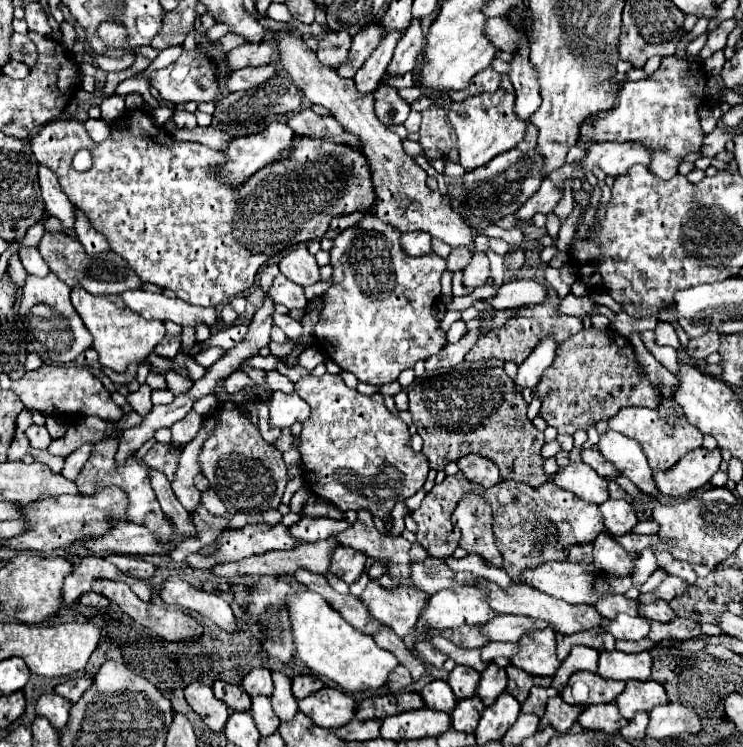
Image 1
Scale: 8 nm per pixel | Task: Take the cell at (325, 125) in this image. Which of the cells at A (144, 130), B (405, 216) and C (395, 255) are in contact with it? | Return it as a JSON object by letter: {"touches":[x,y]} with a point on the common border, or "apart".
{"A":{"touches":[332,141]},"B":{"touches":[349,131]},"C":"apart"}

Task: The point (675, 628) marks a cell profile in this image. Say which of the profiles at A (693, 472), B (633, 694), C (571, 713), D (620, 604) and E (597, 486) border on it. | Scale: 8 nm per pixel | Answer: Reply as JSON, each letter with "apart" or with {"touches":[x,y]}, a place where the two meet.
{"A":"apart","B":"apart","C":"apart","D":"apart","E":"apart"}

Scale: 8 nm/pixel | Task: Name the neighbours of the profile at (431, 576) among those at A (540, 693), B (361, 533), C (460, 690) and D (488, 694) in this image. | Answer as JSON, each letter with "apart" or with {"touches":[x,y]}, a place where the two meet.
{"A":"apart","B":{"touches":[409,575]},"C":"apart","D":"apart"}

